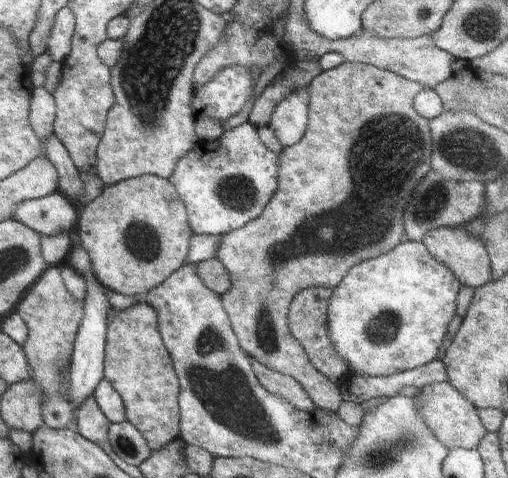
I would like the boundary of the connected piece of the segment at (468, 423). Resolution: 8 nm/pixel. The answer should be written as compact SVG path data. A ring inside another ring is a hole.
M447 381L433 383L420 391L419 408L425 424L434 432L438 441L449 450L464 448L476 450L487 429L482 425L477 410L461 393L458 393Z

